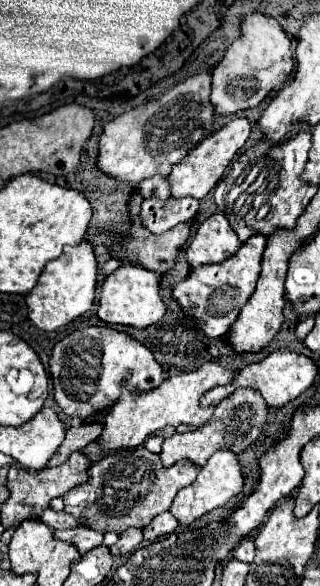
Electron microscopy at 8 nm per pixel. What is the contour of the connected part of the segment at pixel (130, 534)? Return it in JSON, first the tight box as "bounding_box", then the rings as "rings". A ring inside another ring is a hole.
{"bounding_box":[109,529,143,555],"rings":[[[127,529],[123,535],[119,535],[119,541],[115,545],[109,547],[109,551],[113,555],[127,555],[131,551],[135,551],[139,545],[143,543],[143,531],[141,529]]]}

